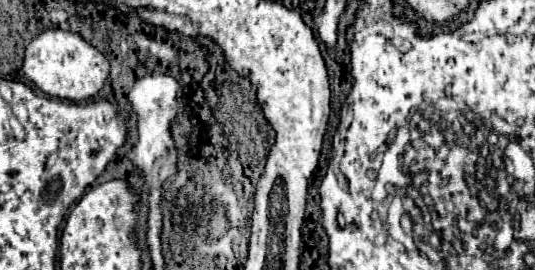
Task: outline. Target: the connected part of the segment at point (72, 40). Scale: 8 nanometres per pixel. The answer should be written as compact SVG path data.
M49 28L33 38L25 48L23 72L45 94L61 100L79 102L95 96L103 88L103 82L109 76L109 60L79 32Z

